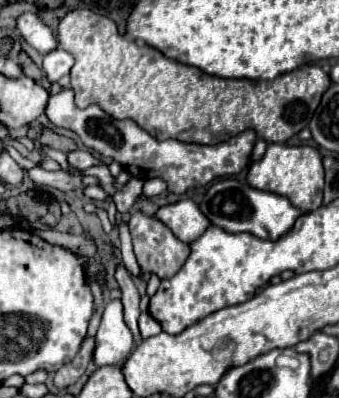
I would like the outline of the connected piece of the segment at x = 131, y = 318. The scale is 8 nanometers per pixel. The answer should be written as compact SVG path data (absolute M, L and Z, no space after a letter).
M117 266L115 278L117 278L119 288L121 288L121 292L123 292L121 302L123 302L123 308L125 308L125 322L127 322L127 326L129 326L129 330L133 332L133 336L135 336L135 344L139 344L139 342L143 340L143 338L141 338L141 332L139 332L139 326L137 326L137 320L139 320L139 314L141 314L141 310L139 310L139 300L141 300L141 296L139 296L139 292L137 292L137 286L133 284L129 272L125 270L125 266Z

